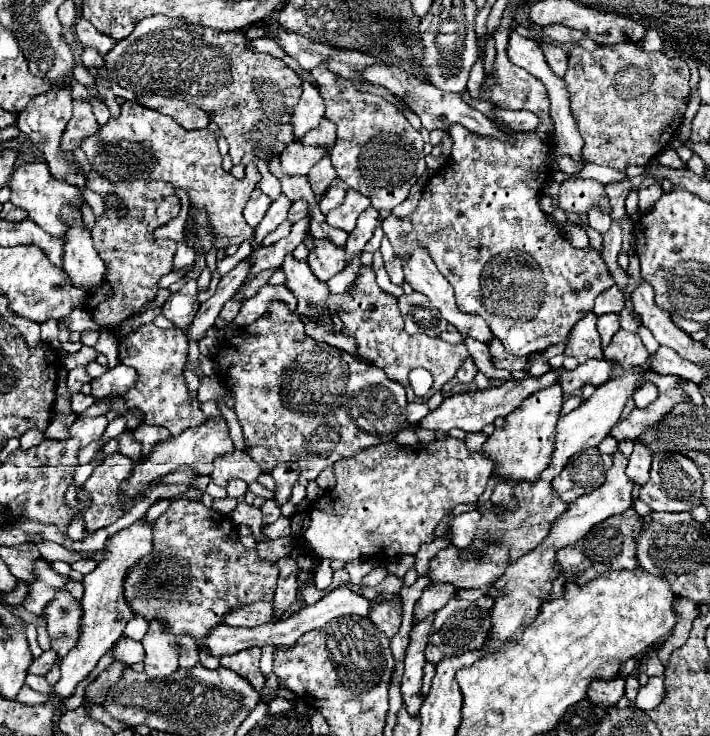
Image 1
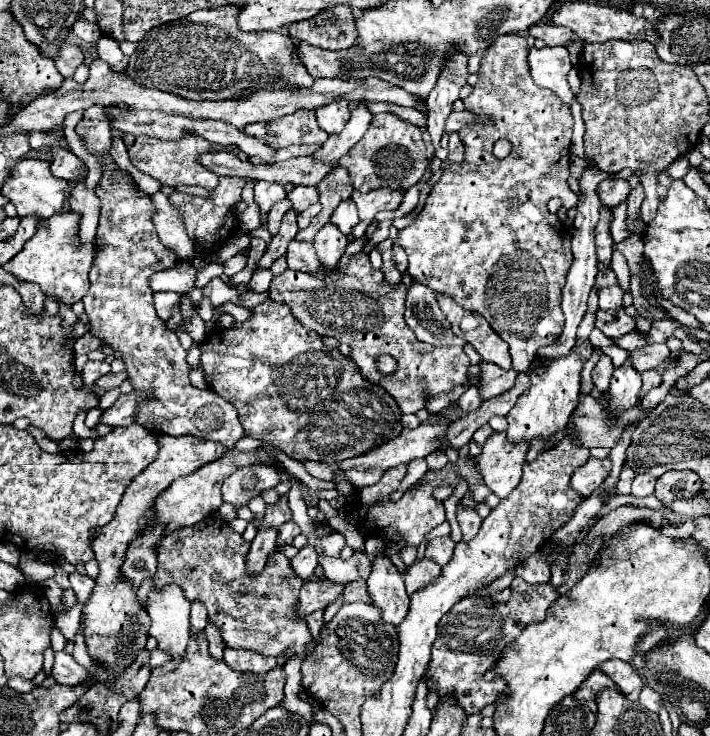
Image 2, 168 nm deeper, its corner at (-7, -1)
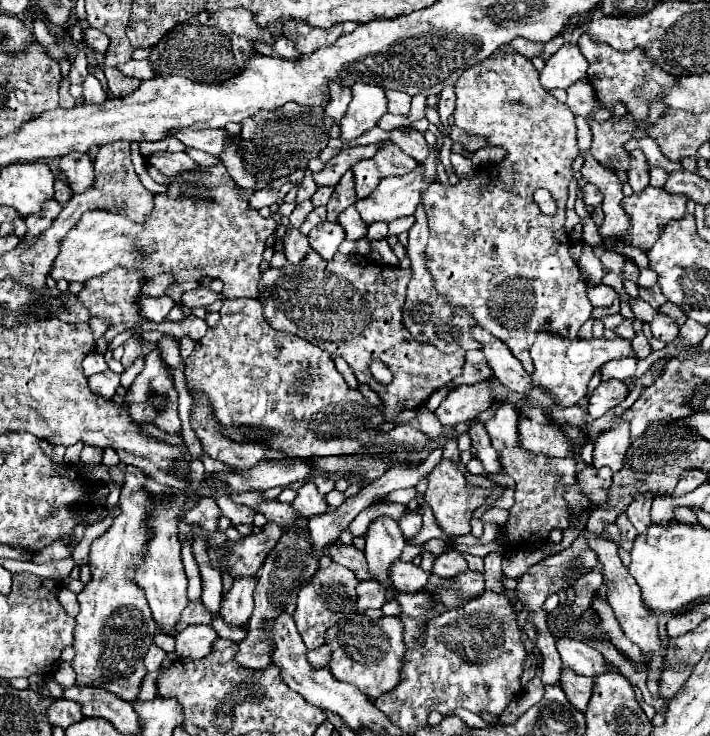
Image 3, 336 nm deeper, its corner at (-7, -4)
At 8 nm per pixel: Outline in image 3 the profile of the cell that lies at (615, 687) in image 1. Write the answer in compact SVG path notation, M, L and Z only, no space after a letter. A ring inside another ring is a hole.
M562 668L562 678L560 678L560 686L566 692L568 700L572 702L574 708L578 708L580 712L586 710L592 690L594 690L594 680L576 674L570 668Z

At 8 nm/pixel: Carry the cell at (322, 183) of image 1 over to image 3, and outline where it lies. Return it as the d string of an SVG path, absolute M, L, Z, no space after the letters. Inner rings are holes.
M346 172L342 176L342 180L334 186L334 192L326 204L328 208L328 220L330 222L336 222L338 214L342 210L346 210L348 206L352 206L356 202L356 192L354 192L354 176L352 172Z

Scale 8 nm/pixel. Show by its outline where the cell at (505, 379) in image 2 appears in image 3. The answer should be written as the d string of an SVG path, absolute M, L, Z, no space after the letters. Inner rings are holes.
M482 380L472 386L458 386L438 406L436 416L442 424L460 424L476 418L494 404L492 380Z

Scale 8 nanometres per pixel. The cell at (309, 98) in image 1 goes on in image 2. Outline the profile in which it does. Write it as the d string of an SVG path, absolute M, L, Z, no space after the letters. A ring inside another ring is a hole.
M300 109L288 119L272 119L262 123L250 123L242 129L246 135L264 141L270 149L282 149L290 145L310 145L310 143L324 143L329 134L324 133L314 117L314 111Z

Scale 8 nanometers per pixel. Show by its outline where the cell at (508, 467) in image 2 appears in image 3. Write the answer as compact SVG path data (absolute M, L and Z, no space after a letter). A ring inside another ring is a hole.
M500 400L500 410L496 416L486 422L492 446L502 452L508 446L520 446L518 442L518 412L510 400Z

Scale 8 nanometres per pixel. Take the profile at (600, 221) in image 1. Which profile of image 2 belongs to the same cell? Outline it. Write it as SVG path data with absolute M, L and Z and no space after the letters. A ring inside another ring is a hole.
M614 251L614 255L612 255L612 271L618 279L618 287L628 293L630 291L630 271L628 271L624 255L618 251Z

